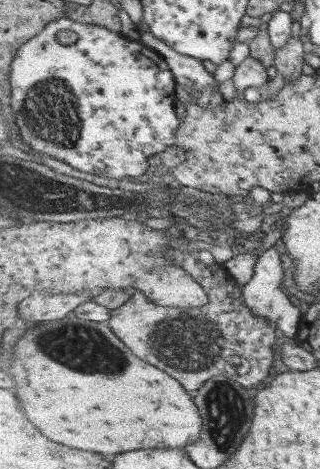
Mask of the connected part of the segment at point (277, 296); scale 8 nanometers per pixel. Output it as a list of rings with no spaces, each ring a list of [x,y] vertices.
[[[268,249],[258,257],[256,263],[256,273],[254,277],[243,286],[244,302],[248,308],[254,310],[254,314],[264,316],[268,320],[278,325],[279,329],[288,337],[296,337],[300,331],[303,314],[300,313],[298,306],[292,305],[292,298],[288,295],[282,286],[284,273],[288,272],[285,267],[282,267],[280,261],[280,253],[278,249]]]

